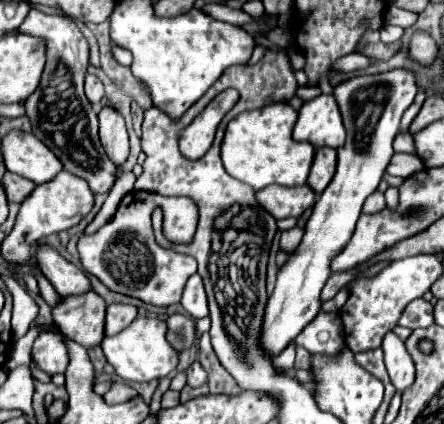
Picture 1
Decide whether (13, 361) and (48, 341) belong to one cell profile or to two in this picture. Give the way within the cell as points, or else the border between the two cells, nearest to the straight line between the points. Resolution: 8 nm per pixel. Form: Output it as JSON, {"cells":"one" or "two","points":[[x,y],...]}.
{"cells":"two","points":[[32,361],[31,350],[34,341],[36,340],[36,337],[39,337],[39,334],[41,332],[51,331],[62,335]]}

